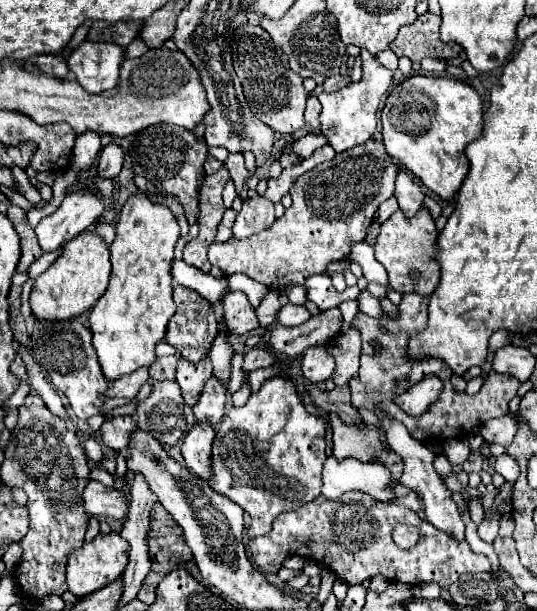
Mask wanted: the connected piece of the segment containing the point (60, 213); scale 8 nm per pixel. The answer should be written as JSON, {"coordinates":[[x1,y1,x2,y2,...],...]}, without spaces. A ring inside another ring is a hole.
{"coordinates":[[85,188,69,190,61,206,51,214,45,216,35,234,39,238,39,246,43,252,57,250,63,242,69,242,77,234,81,234,89,224,101,218,103,200,97,194,91,194]]}

